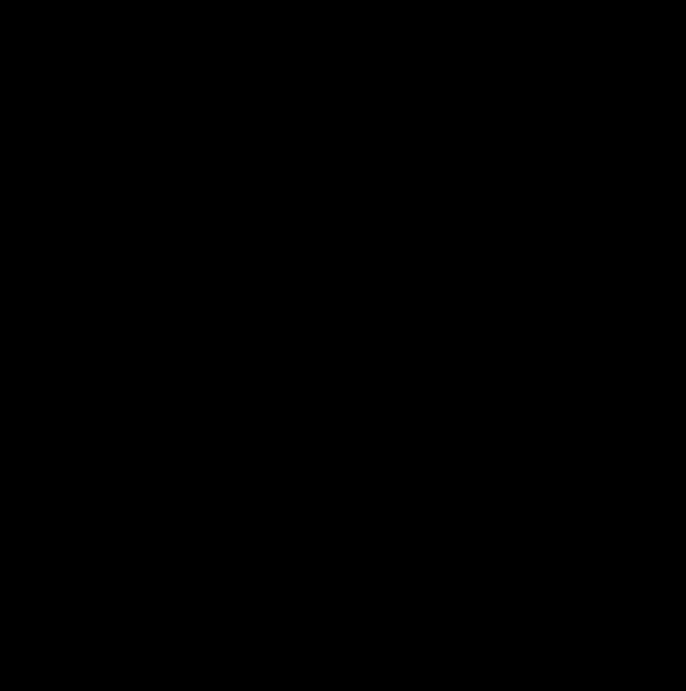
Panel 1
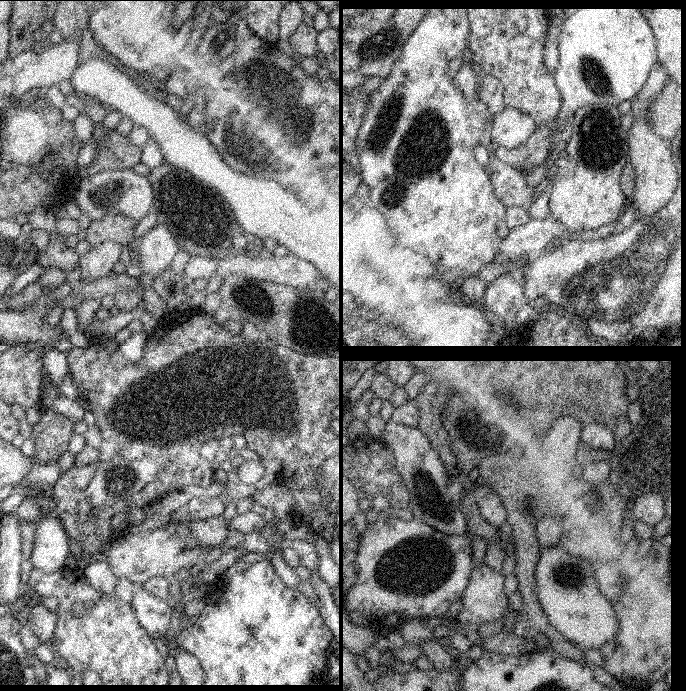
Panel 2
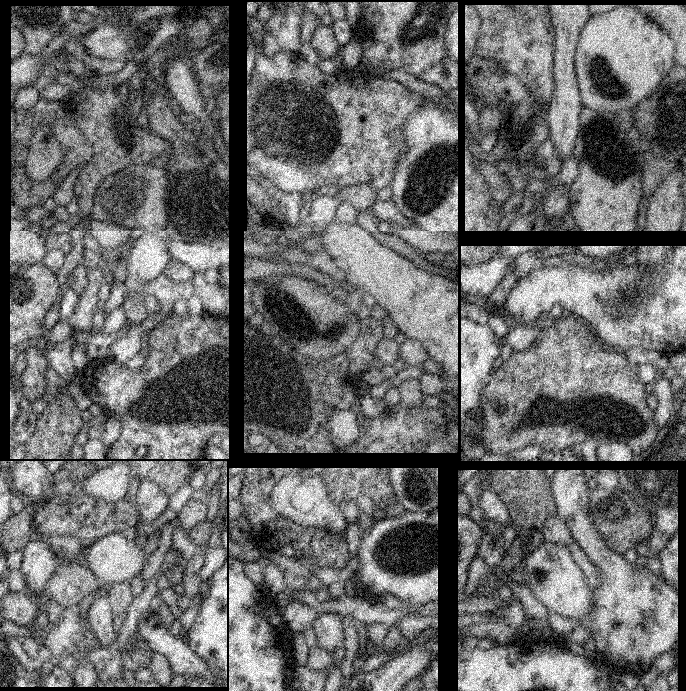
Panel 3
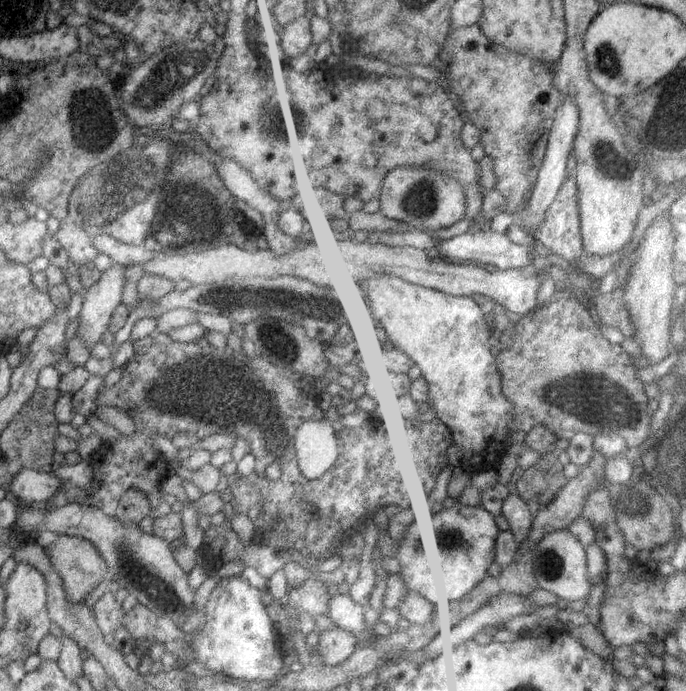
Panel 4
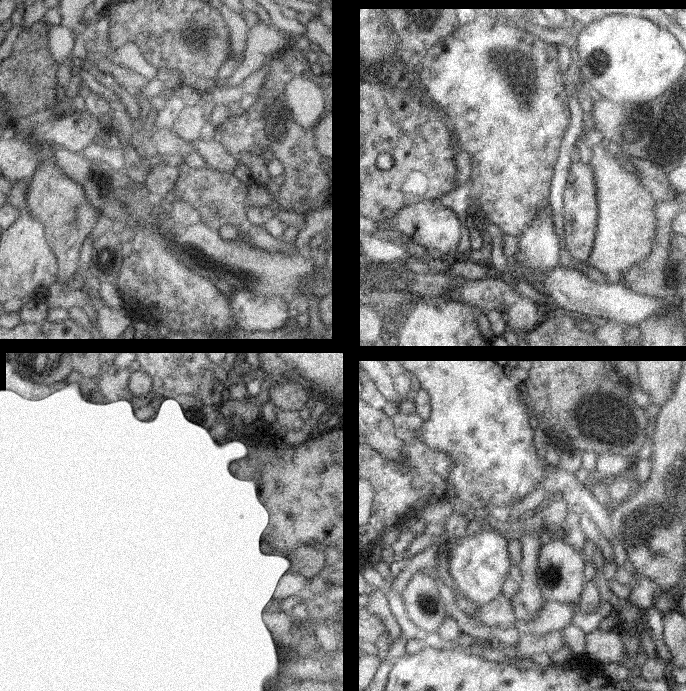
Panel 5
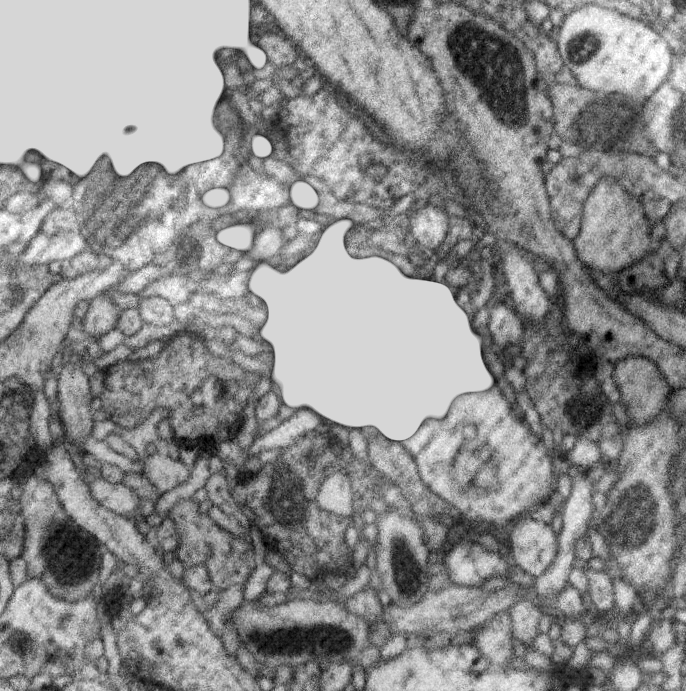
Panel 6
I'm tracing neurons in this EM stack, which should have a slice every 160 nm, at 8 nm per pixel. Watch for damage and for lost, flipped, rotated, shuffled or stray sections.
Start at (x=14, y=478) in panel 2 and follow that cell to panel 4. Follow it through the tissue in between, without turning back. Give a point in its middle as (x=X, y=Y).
(x=30, y=488)

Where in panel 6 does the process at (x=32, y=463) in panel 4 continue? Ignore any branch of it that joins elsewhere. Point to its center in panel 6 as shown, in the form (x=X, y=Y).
(x=0, y=446)

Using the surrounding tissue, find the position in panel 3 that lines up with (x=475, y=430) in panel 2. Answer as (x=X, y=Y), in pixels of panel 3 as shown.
(x=486, y=424)

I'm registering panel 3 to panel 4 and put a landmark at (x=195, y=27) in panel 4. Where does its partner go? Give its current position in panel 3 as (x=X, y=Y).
(x=209, y=31)

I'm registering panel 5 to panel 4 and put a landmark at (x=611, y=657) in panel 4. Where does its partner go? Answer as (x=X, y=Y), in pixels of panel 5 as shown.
(x=616, y=674)

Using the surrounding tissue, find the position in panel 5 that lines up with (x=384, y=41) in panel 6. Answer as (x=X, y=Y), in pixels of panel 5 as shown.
(x=401, y=49)

